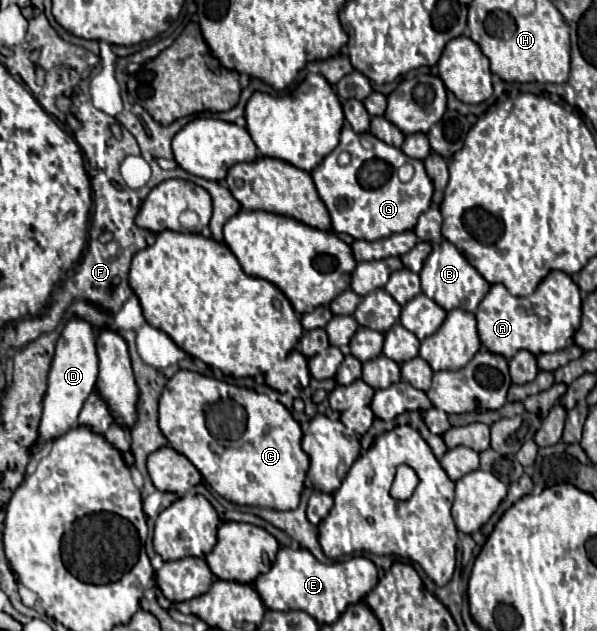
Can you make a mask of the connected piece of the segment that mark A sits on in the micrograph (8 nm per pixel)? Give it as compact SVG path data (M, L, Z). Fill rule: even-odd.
M561 270L549 272L533 296L511 296L503 284L493 284L479 304L475 318L481 344L489 352L501 354L505 358L511 358L519 350L529 350L535 356L543 352L557 352L567 346L567 340L581 324L579 286Z

